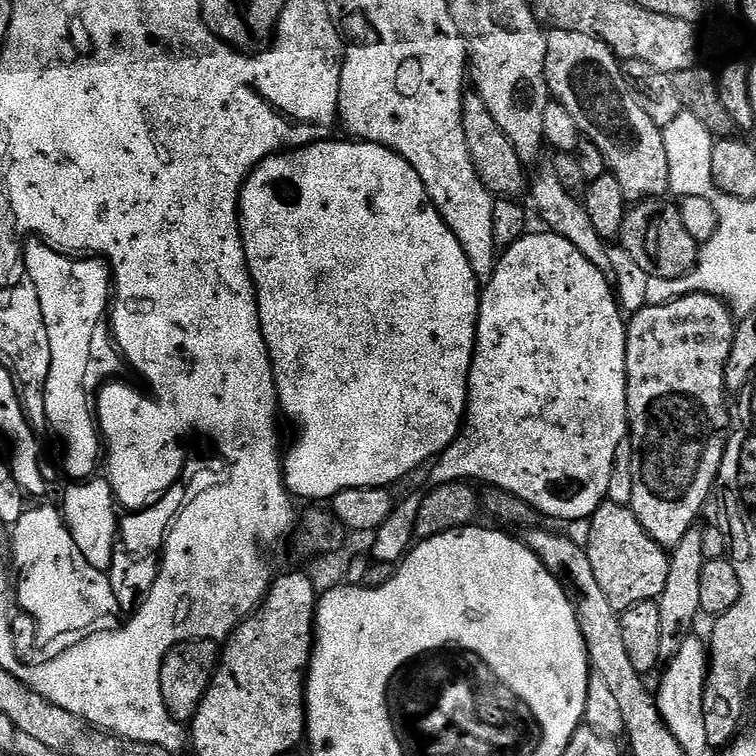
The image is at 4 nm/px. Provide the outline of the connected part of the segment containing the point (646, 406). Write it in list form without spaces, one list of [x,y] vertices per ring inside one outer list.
[[[692,292],[689,296],[677,296],[675,300],[668,300],[665,304],[645,303],[644,308],[637,310],[627,321],[628,337],[626,338],[626,374],[628,375],[628,431],[630,443],[634,449],[634,494],[632,495],[631,510],[642,522],[646,531],[656,539],[666,550],[675,549],[678,542],[697,523],[700,511],[708,500],[708,495],[713,495],[716,487],[716,476],[720,473],[724,452],[728,449],[730,435],[730,408],[728,412],[728,395],[730,389],[724,371],[732,353],[732,343],[736,337],[737,321],[732,321],[734,312],[725,301],[718,296],[710,296],[707,292]]]

